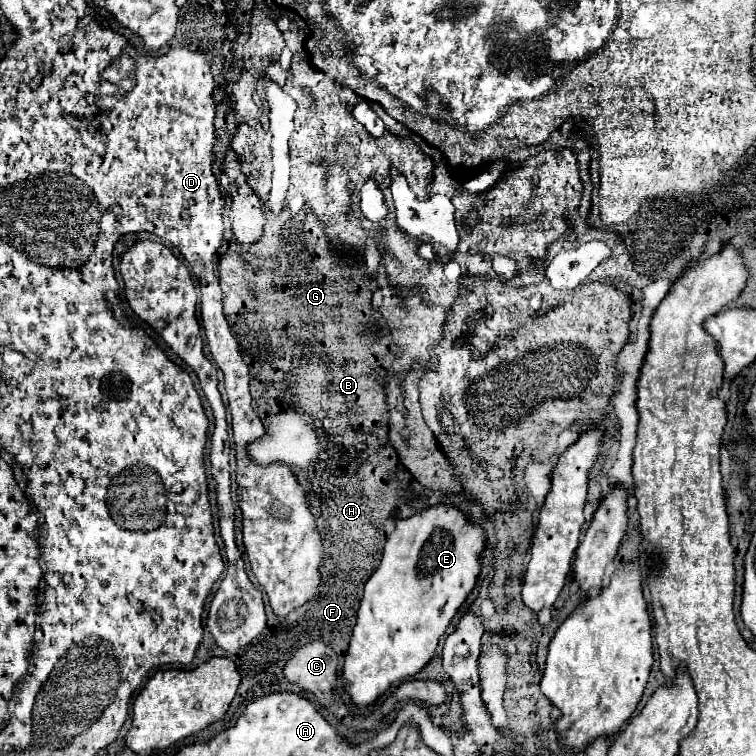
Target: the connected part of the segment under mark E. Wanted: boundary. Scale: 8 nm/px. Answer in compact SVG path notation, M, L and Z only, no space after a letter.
M433 506L411 518L399 520L393 534L385 542L379 568L365 584L363 600L357 612L357 624L343 662L343 680L351 702L357 708L375 704L395 682L415 678L433 658L439 638L445 634L451 618L473 590L479 574L479 554L485 548L485 534L479 526L465 520L453 506Z

